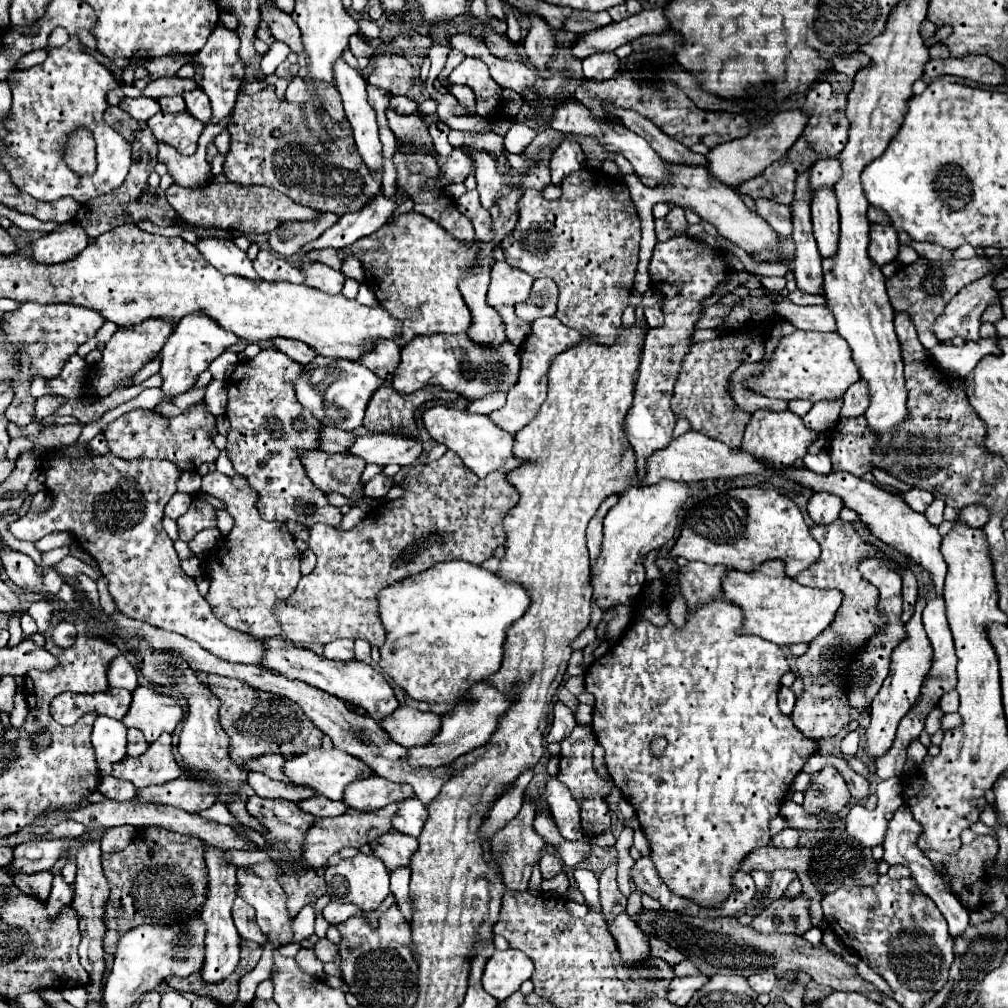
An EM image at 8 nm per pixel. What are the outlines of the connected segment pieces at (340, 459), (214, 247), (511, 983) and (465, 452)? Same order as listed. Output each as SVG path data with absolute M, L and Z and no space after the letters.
M314 450L302 454L302 464L314 486L322 492L338 492L352 500L364 498L360 476L366 462L362 458L352 454L326 454L322 450Z
M198 238L196 248L200 254L222 274L236 274L250 280L260 280L260 276L254 272L252 262L248 260L246 252L236 248L234 240L230 238Z
M496 950L494 958L486 962L486 970L482 976L484 990L494 996L498 1002L504 1002L512 996L524 980L530 980L534 970L532 960L520 950Z
M434 406L434 408L424 410L422 422L424 422L428 434L432 436L432 440L454 450L478 478L484 478L488 472L494 472L494 470L508 474L510 470L514 470L516 466L522 464L512 454L514 436L508 434L506 430L494 426L488 416L468 414L466 410L454 410L448 406Z

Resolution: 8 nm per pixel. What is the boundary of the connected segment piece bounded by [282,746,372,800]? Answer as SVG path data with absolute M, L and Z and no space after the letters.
M312 748L308 750L306 754L300 754L300 756L294 756L294 758L288 758L282 766L286 778L292 782L292 784L298 784L298 786L308 786L312 790L316 790L318 794L330 798L330 800L342 800L342 794L344 794L344 788L354 782L354 780L362 780L362 778L368 778L372 774L372 770L358 758L346 754L344 750L338 750L338 748L332 748L332 750L326 750L326 748Z

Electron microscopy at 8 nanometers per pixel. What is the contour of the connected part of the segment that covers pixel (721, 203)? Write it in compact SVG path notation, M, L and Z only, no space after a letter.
M668 164L670 166L670 182L660 182L658 188L646 188L636 174L622 176L630 188L632 202L638 210L638 216L642 220L642 244L639 249L639 262L634 279L633 289L640 294L650 289L649 263L652 250L656 246L656 234L654 234L654 216L652 216L652 206L656 202L672 202L676 206L686 206L692 212L696 212L704 222L712 224L720 236L728 238L732 244L744 248L748 254L750 252L760 252L760 250L776 250L780 252L780 236L764 222L756 212L750 212L742 198L722 182L714 180L708 176L708 170L704 166L680 166L680 164Z

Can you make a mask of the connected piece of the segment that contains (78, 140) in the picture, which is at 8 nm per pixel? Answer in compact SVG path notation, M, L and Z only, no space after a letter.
M76 130L70 134L66 144L64 160L77 174L93 174L96 170L96 142L86 130Z

